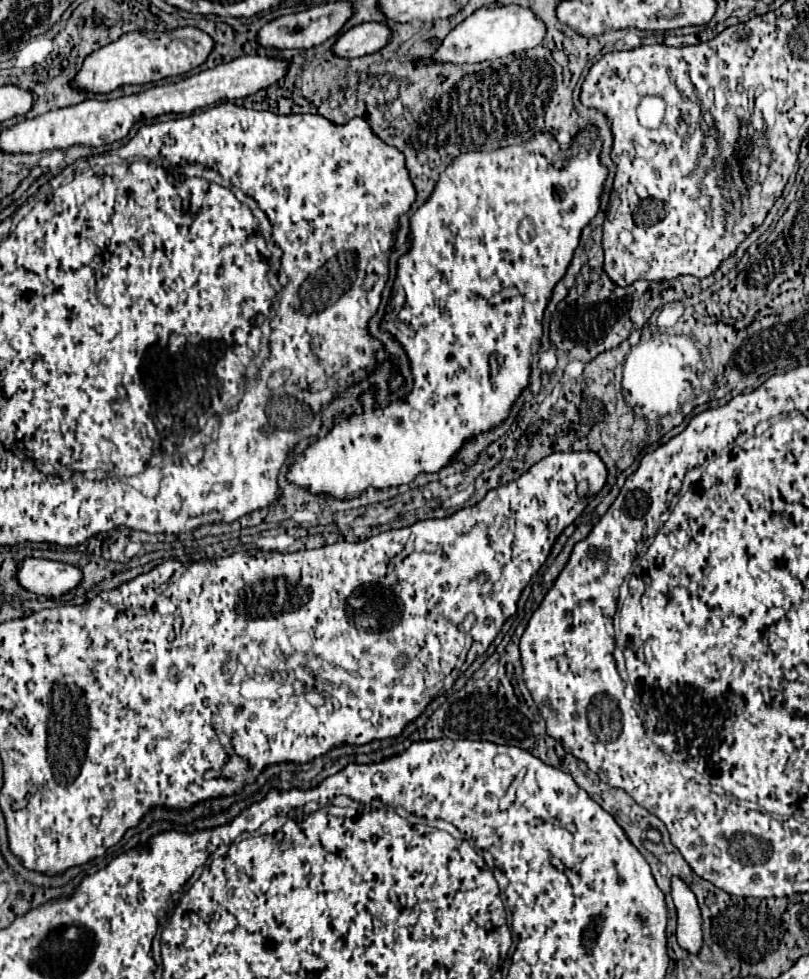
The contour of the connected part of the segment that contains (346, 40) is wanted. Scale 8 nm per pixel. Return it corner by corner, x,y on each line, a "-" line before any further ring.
363,23
345,31
333,51
339,57
363,57
381,51
391,41
391,29
385,23

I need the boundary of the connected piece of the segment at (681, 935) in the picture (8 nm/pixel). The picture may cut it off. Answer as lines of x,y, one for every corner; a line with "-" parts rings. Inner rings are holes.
681,879
671,881
671,895
677,907
677,939
689,953
699,953
701,949
701,911
695,895

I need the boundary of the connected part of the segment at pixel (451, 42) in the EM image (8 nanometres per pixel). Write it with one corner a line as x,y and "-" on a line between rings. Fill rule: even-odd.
501,5
501,7
481,7
463,23
459,23
441,43
435,53
435,59
445,63
479,63
487,59
499,59
515,51
525,51
541,45
545,39
545,23
529,9
519,5

